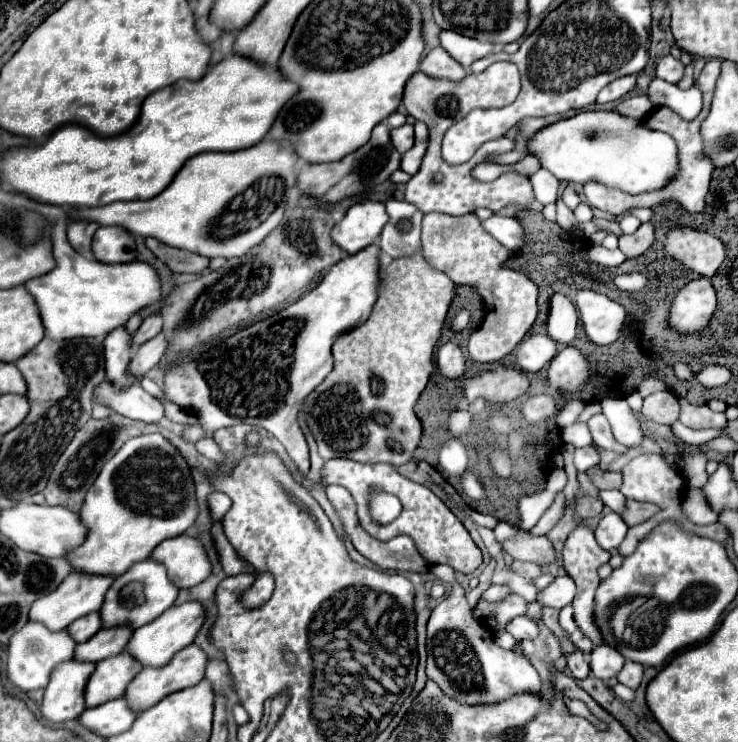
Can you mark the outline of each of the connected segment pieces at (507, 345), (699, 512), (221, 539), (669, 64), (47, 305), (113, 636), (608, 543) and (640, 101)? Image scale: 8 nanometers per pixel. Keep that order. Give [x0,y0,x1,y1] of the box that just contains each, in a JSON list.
[[422,213,538,363],[682,489,718,525],[212,523,252,575],[656,55,684,83],[24,217,160,341],[74,629,132,663],[594,513,628,551],[616,95,654,119]]

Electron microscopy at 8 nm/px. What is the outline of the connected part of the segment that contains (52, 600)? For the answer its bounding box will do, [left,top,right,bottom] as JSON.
[28,573,114,631]

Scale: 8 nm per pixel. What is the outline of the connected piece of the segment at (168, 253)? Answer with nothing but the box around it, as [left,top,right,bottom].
[146,237,208,273]

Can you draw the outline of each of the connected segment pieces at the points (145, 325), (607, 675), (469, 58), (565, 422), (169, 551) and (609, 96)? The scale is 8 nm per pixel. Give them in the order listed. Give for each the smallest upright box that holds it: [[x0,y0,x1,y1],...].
[[134,315,162,347],[590,645,626,681],[440,31,500,67],[556,399,584,427],[150,535,210,589],[596,75,636,103]]

